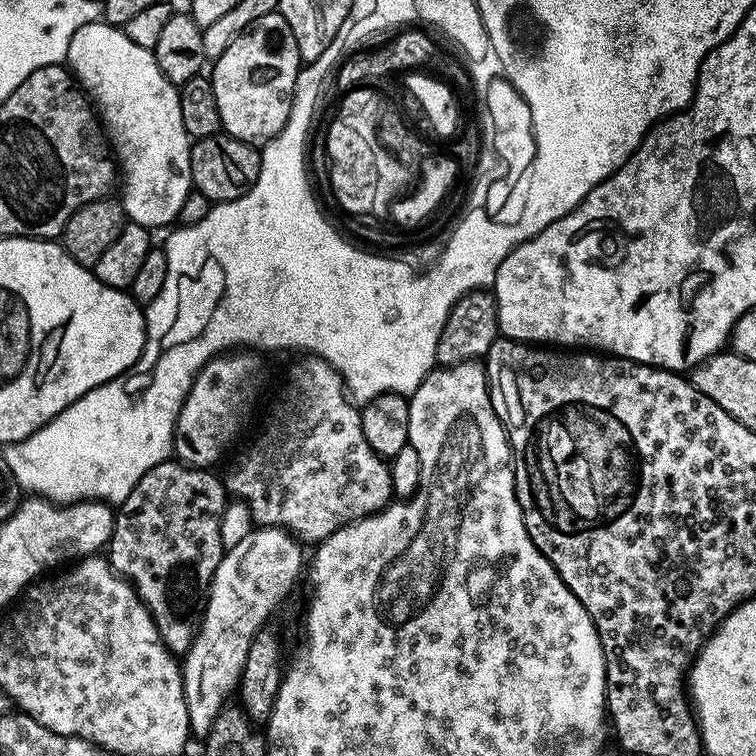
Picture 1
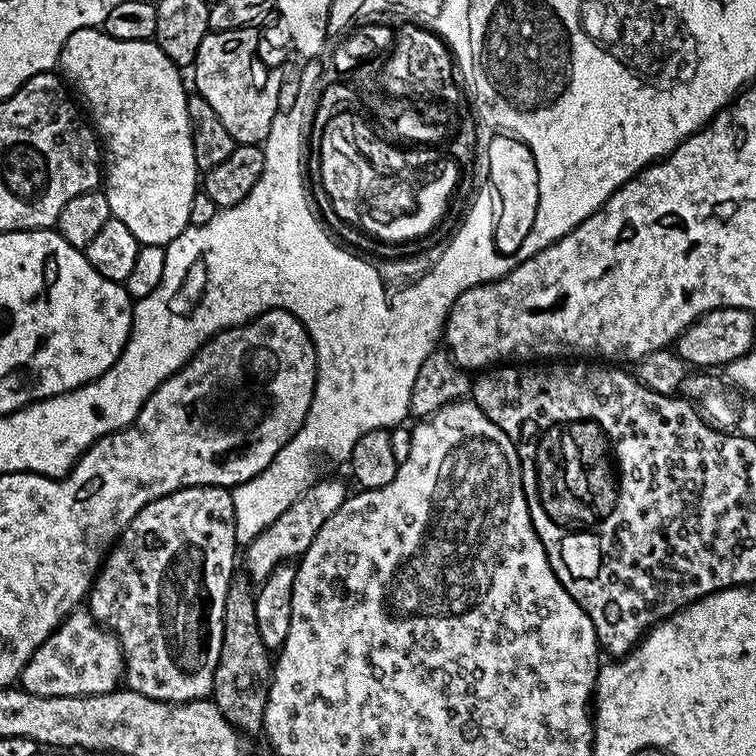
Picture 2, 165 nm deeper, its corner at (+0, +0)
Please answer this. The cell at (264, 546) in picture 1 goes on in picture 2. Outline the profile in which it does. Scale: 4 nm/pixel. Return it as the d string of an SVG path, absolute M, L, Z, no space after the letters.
M317 479L312 487L301 494L298 502L290 506L290 510L283 512L279 518L274 518L274 522L270 522L270 526L266 526L266 530L262 530L262 534L258 534L258 538L251 540L243 549L242 568L248 571L247 579L261 582L278 565L303 556L306 550L310 550L310 542L314 542L318 530L322 530L322 522L326 522L326 518L330 518L330 514L334 514L334 510L338 510L338 506L342 506L349 495L350 489L342 481Z

